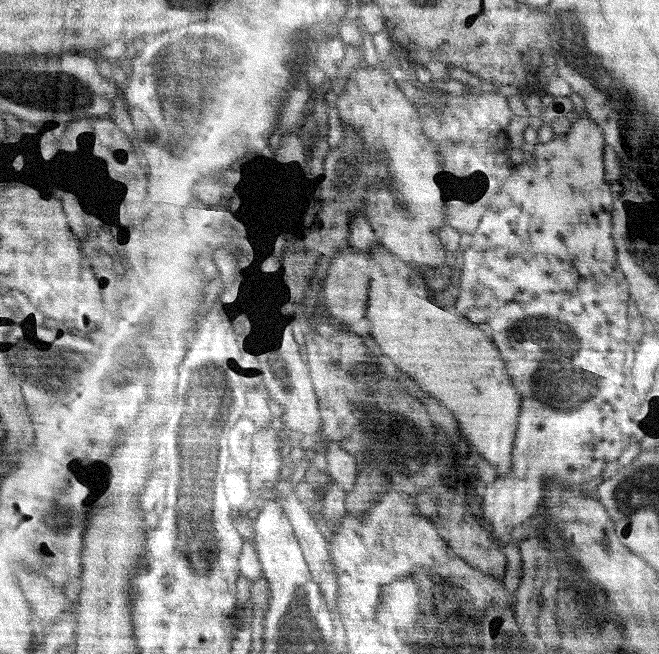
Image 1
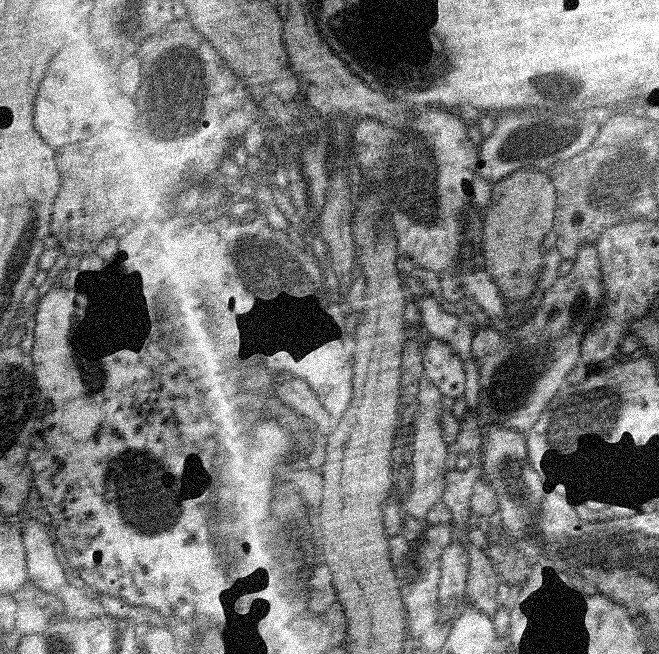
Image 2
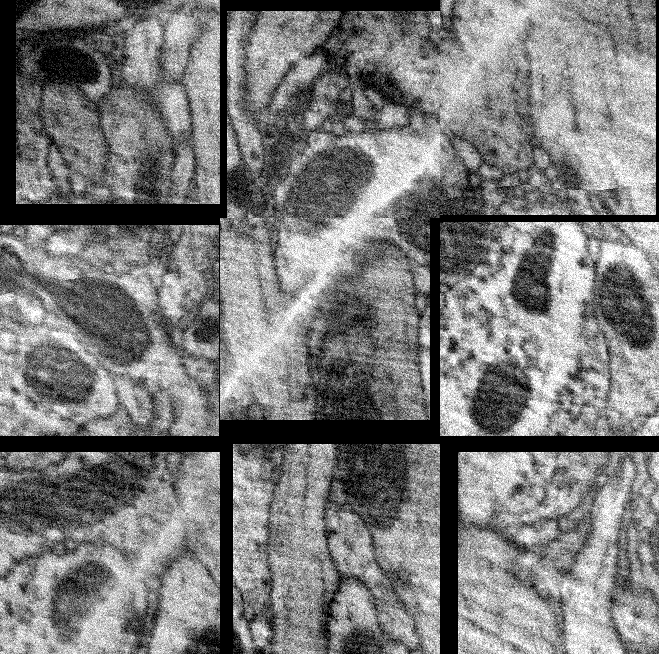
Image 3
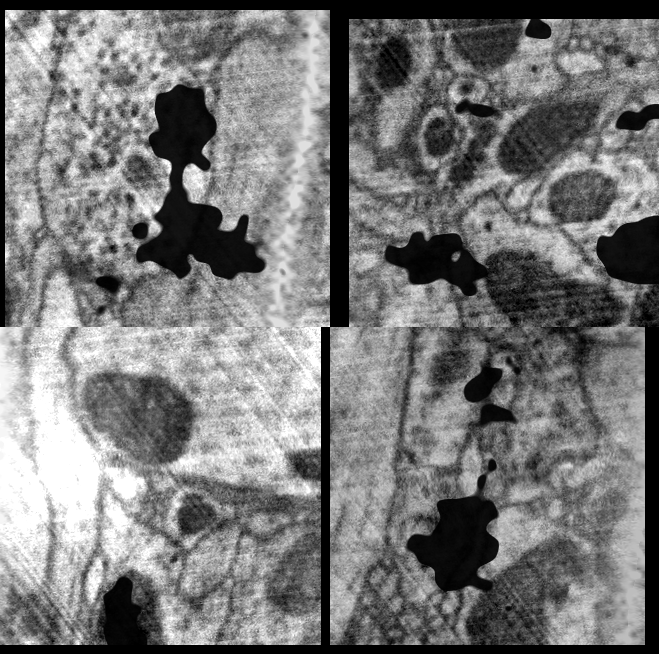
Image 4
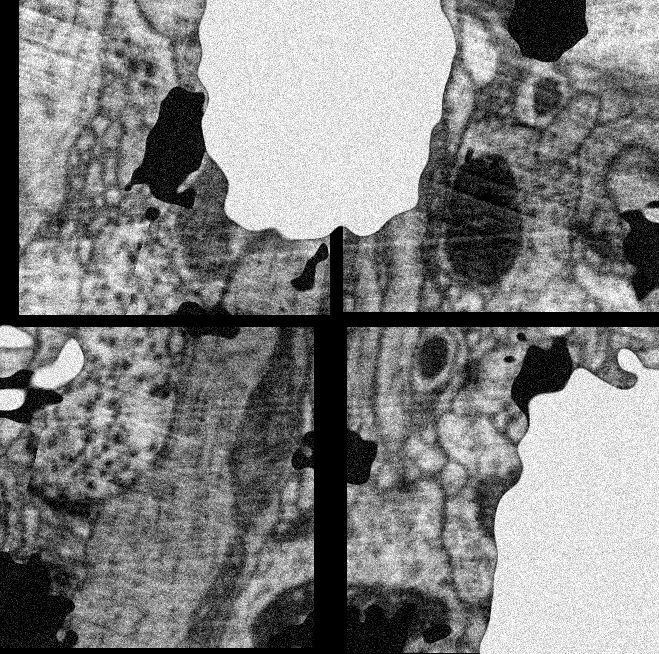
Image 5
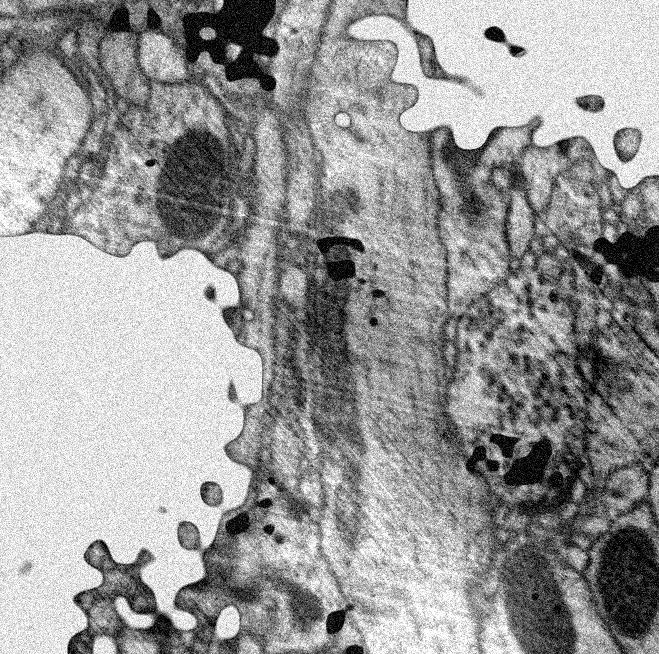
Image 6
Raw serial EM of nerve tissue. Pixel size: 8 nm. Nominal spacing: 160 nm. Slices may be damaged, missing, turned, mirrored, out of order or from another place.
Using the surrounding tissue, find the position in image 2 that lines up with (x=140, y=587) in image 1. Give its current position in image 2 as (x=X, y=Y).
(x=611, y=642)

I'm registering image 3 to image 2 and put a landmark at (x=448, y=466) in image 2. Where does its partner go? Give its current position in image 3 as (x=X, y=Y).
(x=187, y=398)

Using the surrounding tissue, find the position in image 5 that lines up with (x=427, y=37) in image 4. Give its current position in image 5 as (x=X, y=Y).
(x=420, y=243)

